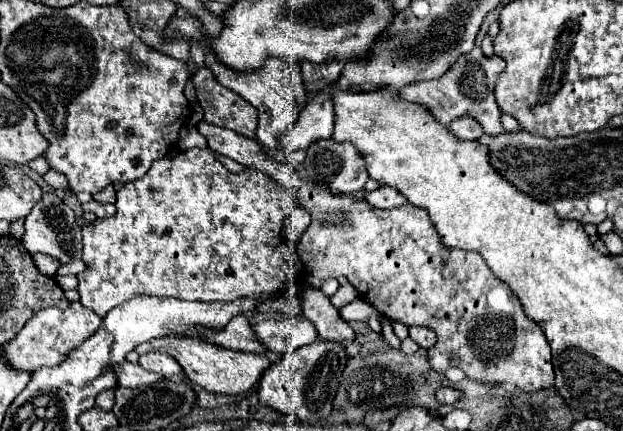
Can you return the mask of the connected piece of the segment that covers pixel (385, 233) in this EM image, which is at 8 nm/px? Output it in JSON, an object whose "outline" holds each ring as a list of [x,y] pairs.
{"outline":[[[199,122],[197,130],[207,138],[209,148],[215,150],[217,154],[233,158],[251,170],[261,170],[269,178],[279,182],[283,188],[295,190],[299,204],[311,214],[311,224],[303,232],[297,246],[297,252],[307,270],[309,284],[317,288],[323,278],[345,276],[355,286],[359,296],[385,318],[401,322],[405,326],[431,328],[437,334],[437,342],[433,348],[427,350],[427,360],[435,372],[445,374],[447,368],[459,368],[473,382],[501,384],[501,386],[513,384],[523,392],[537,392],[551,388],[555,384],[551,348],[543,330],[531,318],[525,316],[523,306],[519,298],[515,298],[511,288],[483,268],[485,262],[477,252],[443,246],[425,210],[415,208],[411,204],[393,210],[379,210],[365,200],[329,194],[329,190],[317,188],[315,184],[301,180],[291,164],[271,162],[261,152],[257,140],[243,138],[241,134],[235,134],[227,128],[211,126],[207,122]]]}

